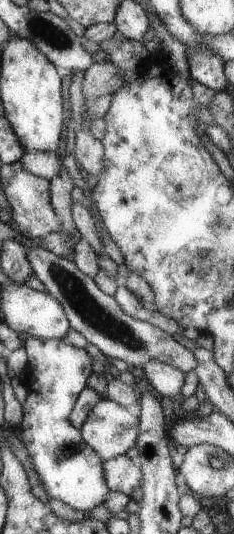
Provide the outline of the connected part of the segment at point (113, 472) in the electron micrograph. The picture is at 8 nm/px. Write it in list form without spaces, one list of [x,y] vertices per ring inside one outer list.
[[[121,455],[103,461],[102,465],[109,490],[121,491],[130,496],[133,488],[140,487],[142,472],[137,460]]]

